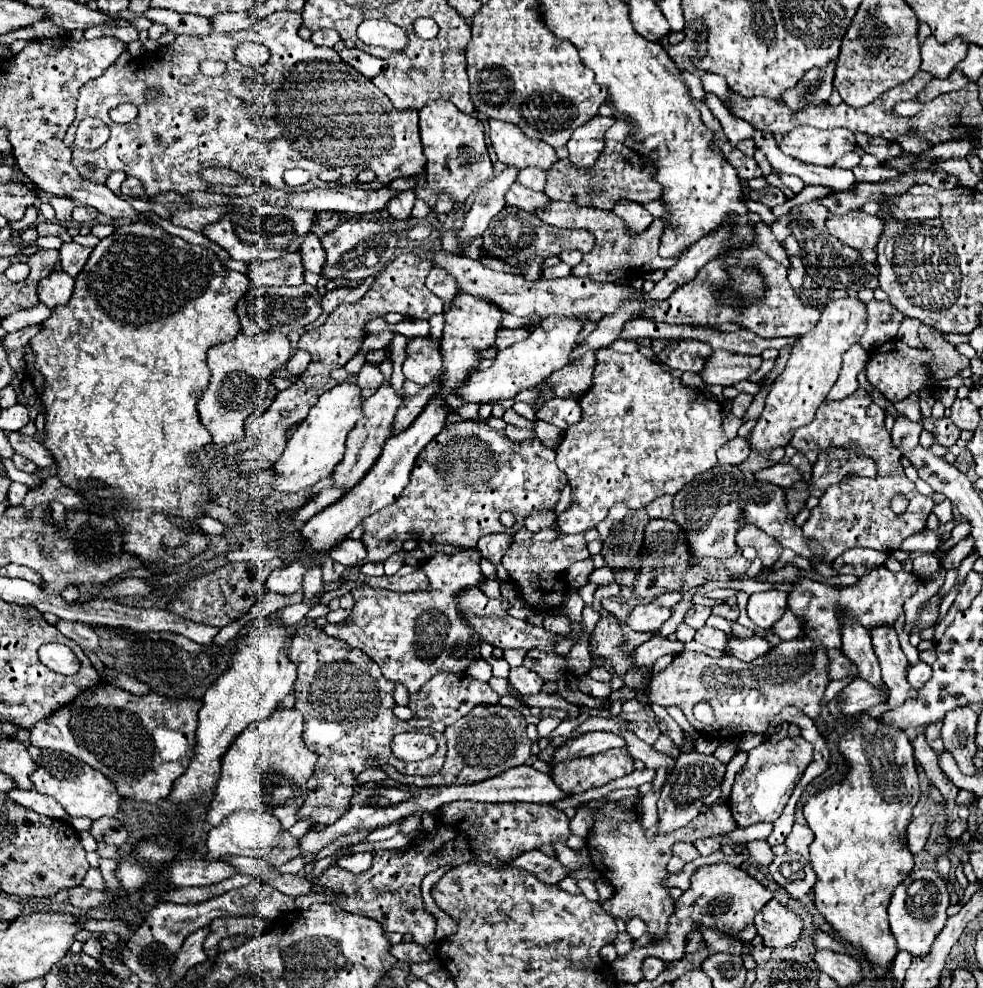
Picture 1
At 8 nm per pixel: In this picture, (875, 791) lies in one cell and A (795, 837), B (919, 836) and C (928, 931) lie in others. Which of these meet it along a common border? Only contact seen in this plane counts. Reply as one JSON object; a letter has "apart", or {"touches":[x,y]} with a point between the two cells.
{"A":{"touches":[812,839]},"B":{"touches":[907,840]},"C":{"touches":[887,910]}}

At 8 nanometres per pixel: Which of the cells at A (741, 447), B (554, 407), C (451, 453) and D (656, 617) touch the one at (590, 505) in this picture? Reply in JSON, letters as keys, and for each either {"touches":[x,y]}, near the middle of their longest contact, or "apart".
{"A":{"touches":[718,449]},"B":{"touches":[579,420]},"C":{"touches":[558,467]},"D":"apart"}

